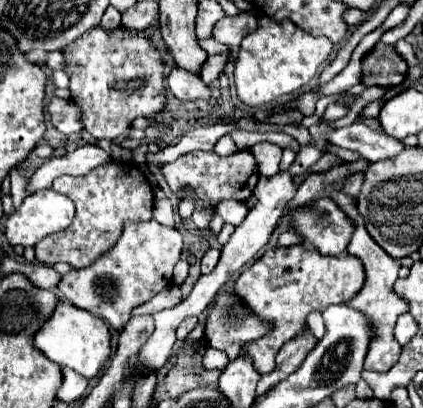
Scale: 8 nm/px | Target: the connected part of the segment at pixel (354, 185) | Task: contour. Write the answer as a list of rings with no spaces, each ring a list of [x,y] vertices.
[[[358,171],[358,173],[354,173],[354,175],[350,175],[348,179],[346,179],[346,187],[344,187],[344,191],[346,193],[350,193],[352,197],[356,197],[358,193],[360,193],[360,187],[362,187],[362,179],[364,179],[364,171]]]

